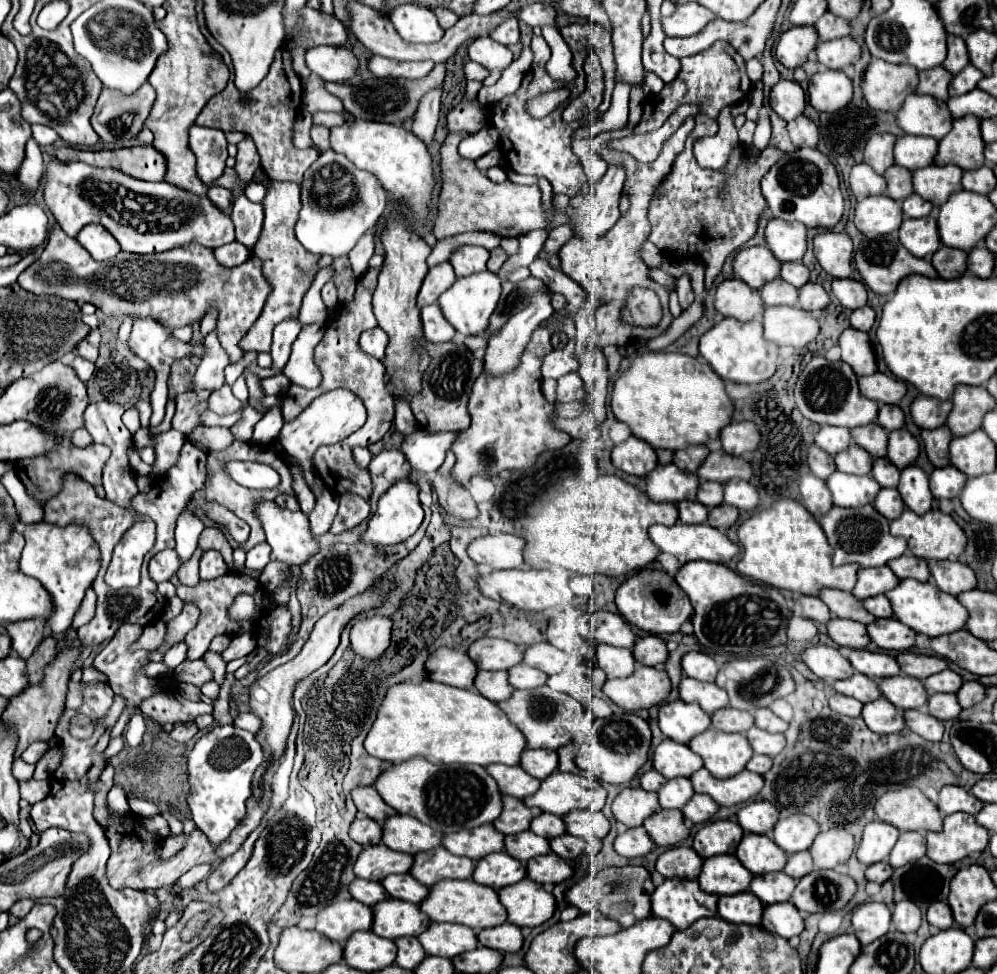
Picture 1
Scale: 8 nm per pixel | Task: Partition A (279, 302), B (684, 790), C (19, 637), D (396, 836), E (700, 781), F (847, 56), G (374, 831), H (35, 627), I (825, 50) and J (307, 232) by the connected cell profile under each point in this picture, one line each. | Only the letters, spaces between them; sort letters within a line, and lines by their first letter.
A
B
C H
D
E
F I
G
J

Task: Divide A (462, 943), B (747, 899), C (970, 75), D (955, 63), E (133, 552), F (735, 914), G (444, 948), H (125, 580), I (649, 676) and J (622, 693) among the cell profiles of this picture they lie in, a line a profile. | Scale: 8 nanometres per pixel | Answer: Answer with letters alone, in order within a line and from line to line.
A G
B F
C
D
E H
I J

